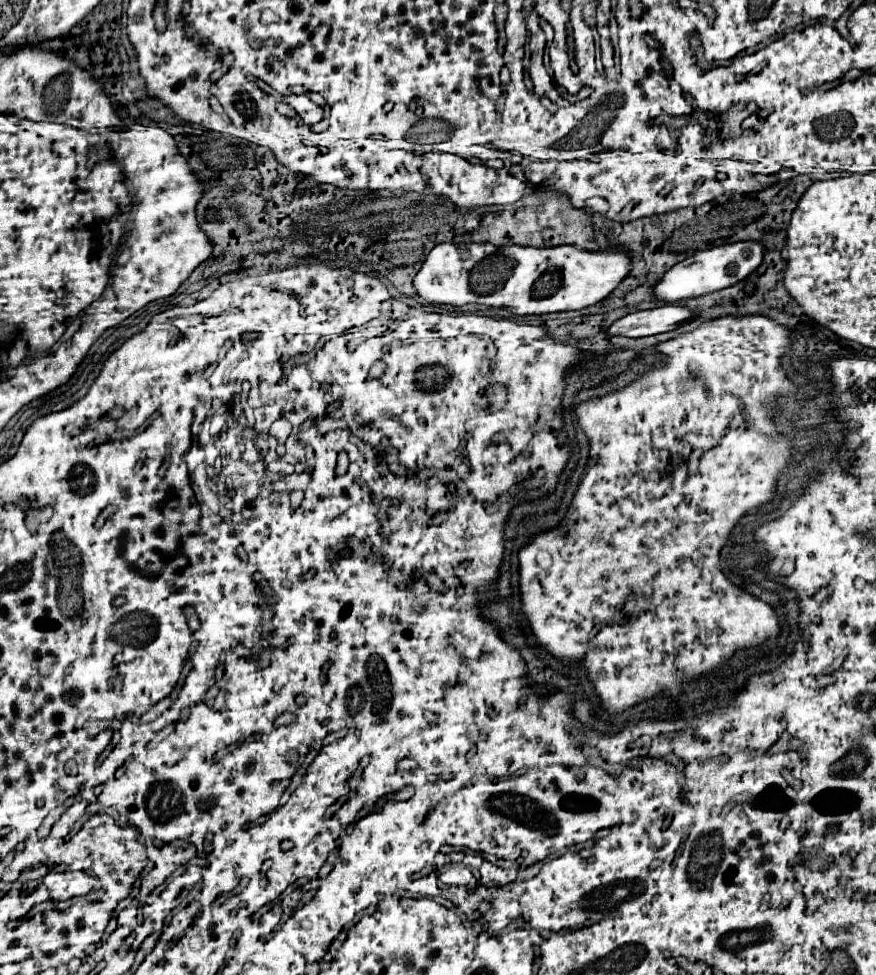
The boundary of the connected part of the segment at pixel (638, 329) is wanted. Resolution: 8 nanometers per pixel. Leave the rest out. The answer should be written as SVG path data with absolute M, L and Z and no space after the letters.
M662 305L656 309L646 309L646 311L634 311L628 313L626 317L614 321L606 331L612 337L624 335L624 337L650 337L656 333L672 331L686 319L690 319L690 311L678 305Z

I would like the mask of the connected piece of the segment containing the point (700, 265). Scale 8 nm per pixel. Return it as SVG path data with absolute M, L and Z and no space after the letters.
M754 241L728 243L728 245L712 247L706 251L698 251L692 257L686 257L684 261L668 269L664 277L658 279L658 283L652 287L652 295L662 303L676 303L682 299L694 299L694 297L702 297L702 295L732 287L734 283L748 277L762 263L762 253L764 253L762 245Z

